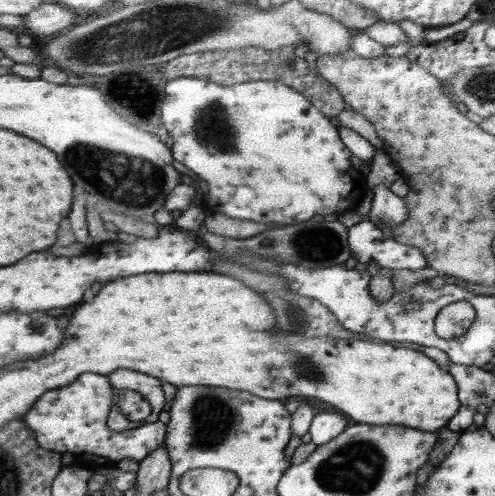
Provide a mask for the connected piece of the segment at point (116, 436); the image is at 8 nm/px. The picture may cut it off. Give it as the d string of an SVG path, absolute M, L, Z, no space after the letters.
M84 373L74 384L48 390L23 420L28 423L33 433L44 448L56 452L71 452L79 461L88 465L104 460L108 466L117 465L125 458L142 462L167 442L168 429L162 426L114 432L108 427L110 412L117 407L130 420L144 421L152 414L152 404L142 392L112 387L109 376L97 373Z

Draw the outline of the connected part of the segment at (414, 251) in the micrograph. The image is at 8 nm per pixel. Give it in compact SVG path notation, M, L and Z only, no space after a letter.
M364 220L348 228L348 247L350 254L358 259L359 267L365 269L372 260L375 260L381 267L393 270L420 270L428 267L426 255L412 245L405 245L386 237L381 229L376 227L370 220Z

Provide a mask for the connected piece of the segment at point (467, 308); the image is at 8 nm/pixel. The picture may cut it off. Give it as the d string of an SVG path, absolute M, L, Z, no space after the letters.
M456 301L444 305L435 318L435 334L444 340L463 336L476 318L470 301Z

